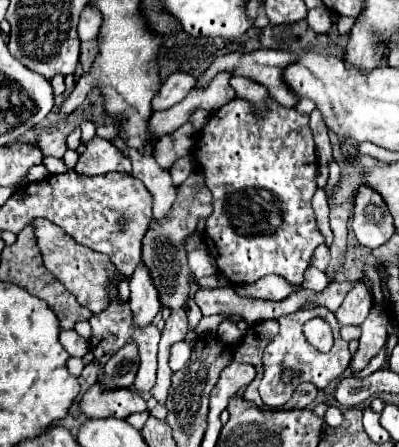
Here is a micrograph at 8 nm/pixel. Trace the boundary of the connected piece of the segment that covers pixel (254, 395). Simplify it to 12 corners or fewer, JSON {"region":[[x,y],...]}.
{"region":[[258,372],[256,380],[244,390],[246,400],[254,402],[260,408],[266,404],[260,400],[258,384],[262,374]]}

